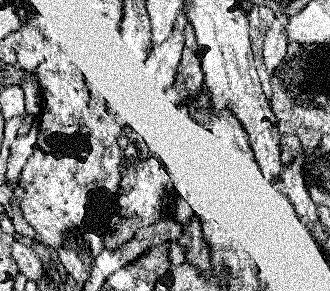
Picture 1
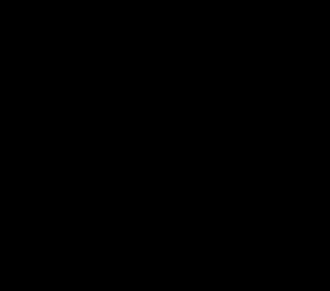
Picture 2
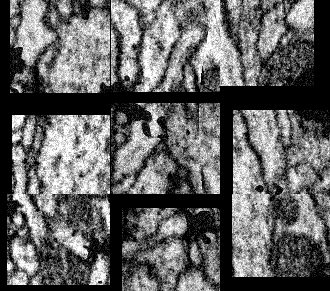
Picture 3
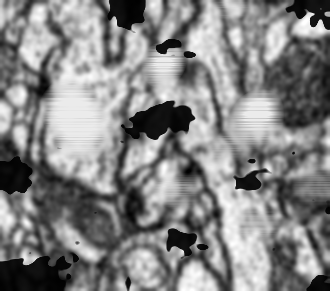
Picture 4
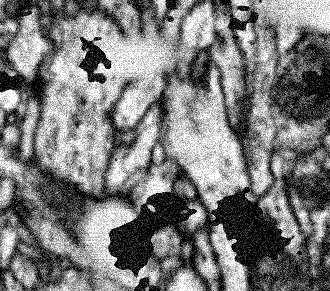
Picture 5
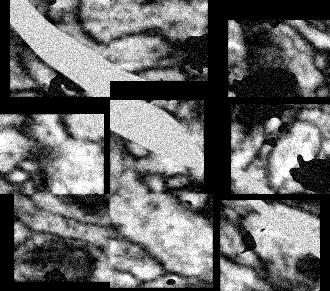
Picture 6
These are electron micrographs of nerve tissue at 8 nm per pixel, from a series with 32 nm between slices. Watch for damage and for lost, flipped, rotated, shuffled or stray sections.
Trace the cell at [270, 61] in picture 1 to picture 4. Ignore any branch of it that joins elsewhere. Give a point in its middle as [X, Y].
[276, 38]

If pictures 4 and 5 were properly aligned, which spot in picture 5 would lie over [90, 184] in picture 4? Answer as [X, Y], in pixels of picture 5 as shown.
[81, 188]

